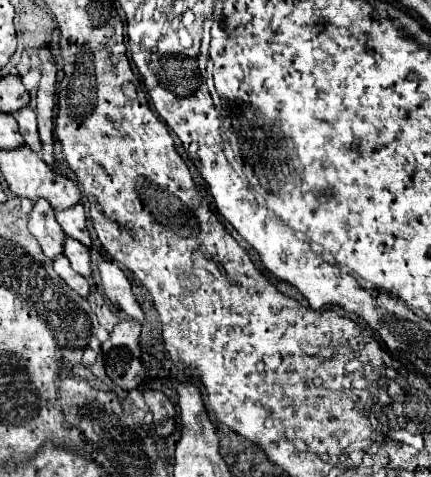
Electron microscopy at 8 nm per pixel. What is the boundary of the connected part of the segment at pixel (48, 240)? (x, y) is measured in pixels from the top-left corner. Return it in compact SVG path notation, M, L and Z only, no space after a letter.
M36 200L32 212L30 212L30 220L28 220L28 228L30 234L34 234L34 238L38 240L42 252L50 258L62 254L62 242L66 238L66 234L62 232L60 224L54 218L54 210L50 208L50 204L46 204L46 200Z

